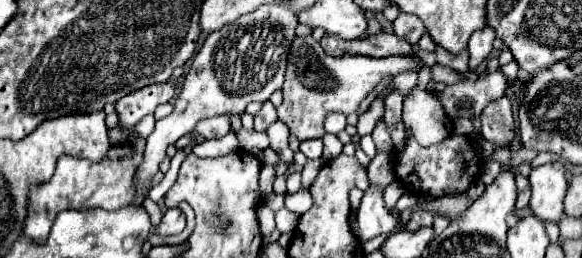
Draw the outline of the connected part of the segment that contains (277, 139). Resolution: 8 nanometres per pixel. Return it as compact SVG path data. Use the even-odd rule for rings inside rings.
M277 120L277 122L273 122L269 128L267 128L267 136L269 136L269 146L279 154L279 158L283 160L283 162L293 162L293 152L291 152L291 148L289 148L289 142L287 142L287 138L289 138L289 128L281 122L281 120Z

